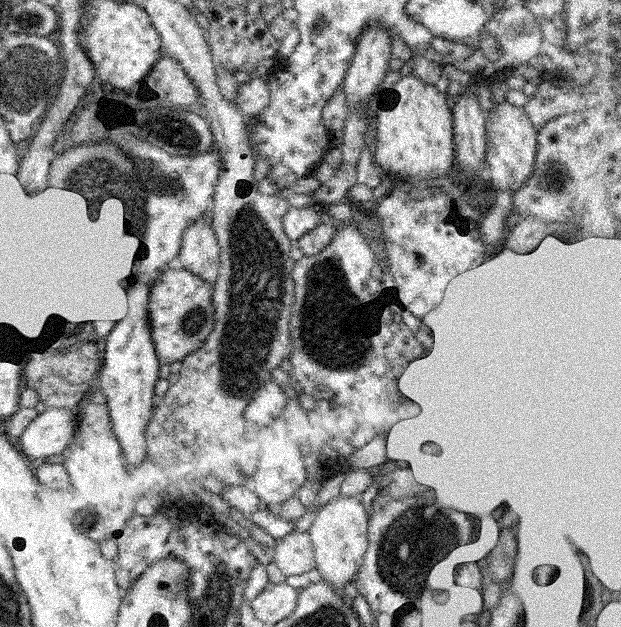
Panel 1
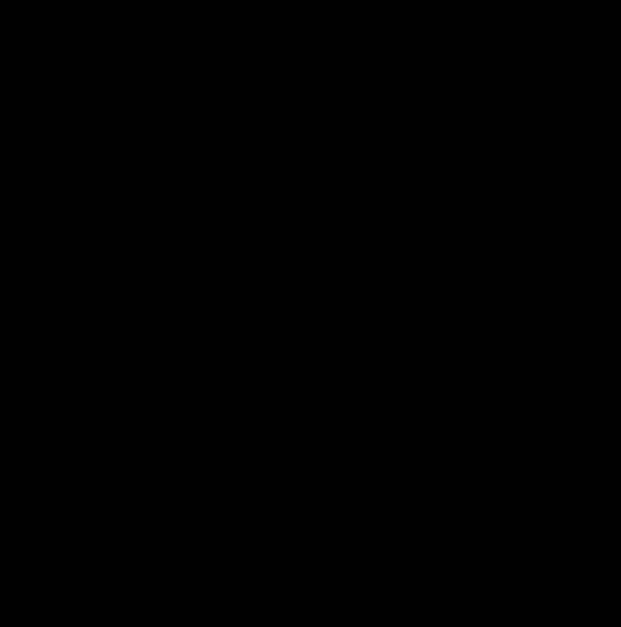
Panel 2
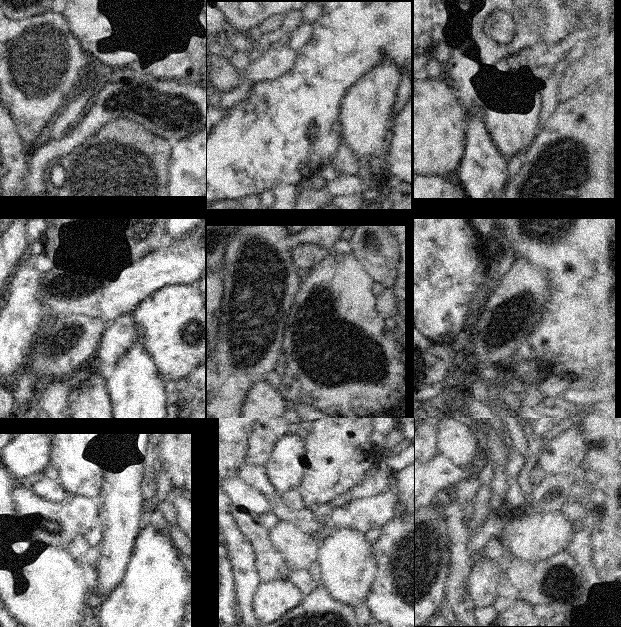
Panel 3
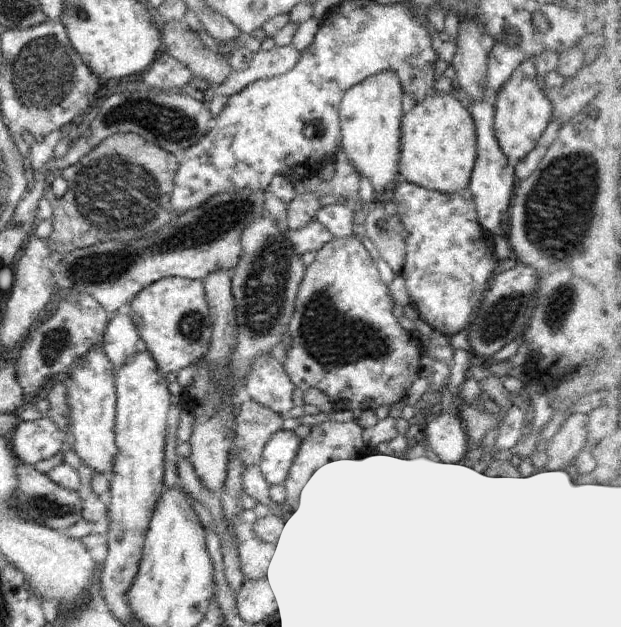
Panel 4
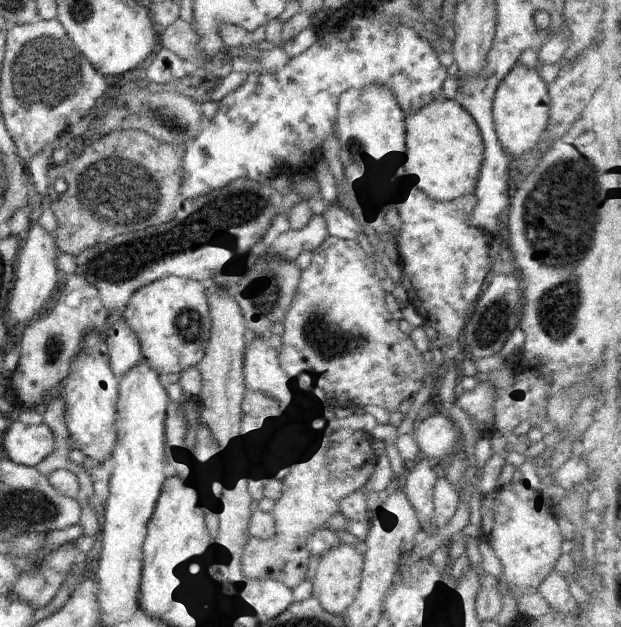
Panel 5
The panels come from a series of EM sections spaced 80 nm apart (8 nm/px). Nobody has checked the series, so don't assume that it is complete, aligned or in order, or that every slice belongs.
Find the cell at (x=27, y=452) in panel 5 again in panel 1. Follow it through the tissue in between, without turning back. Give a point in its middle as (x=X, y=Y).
(x=47, y=436)

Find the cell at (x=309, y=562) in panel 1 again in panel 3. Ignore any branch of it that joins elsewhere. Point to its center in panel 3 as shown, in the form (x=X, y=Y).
(x=301, y=551)

